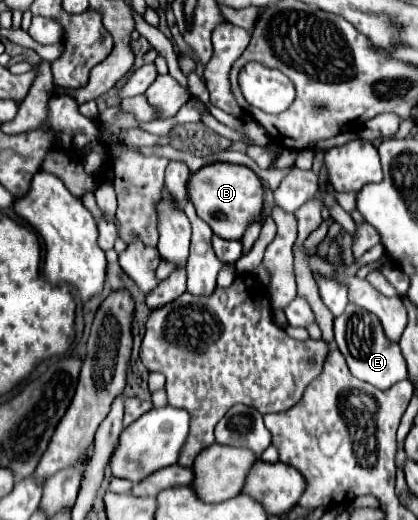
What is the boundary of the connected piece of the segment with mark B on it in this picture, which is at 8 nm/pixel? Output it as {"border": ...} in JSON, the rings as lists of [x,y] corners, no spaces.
{"border":[[[214,163],[202,167],[188,181],[188,197],[192,199],[198,217],[206,221],[214,235],[222,239],[240,241],[248,225],[256,221],[264,223],[264,187],[260,177],[246,165]]]}

